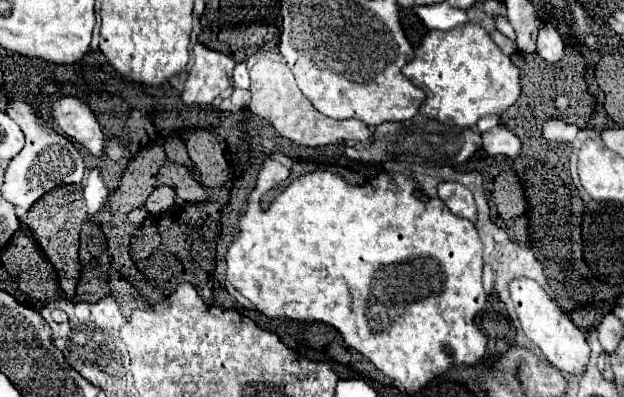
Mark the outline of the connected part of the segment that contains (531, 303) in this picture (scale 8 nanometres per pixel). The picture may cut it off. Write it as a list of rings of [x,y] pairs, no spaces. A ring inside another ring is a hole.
[[[517,278],[511,282],[509,286],[511,290],[511,298],[515,302],[523,332],[527,334],[527,338],[531,342],[535,342],[543,356],[561,372],[565,374],[583,374],[587,364],[589,364],[589,354],[591,348],[583,336],[583,332],[561,312],[561,308],[555,304],[555,300],[551,300],[547,296],[547,292],[533,280],[529,278]]]

